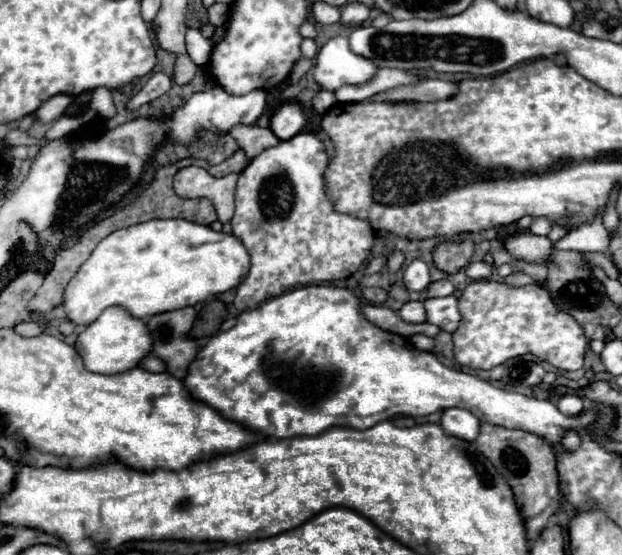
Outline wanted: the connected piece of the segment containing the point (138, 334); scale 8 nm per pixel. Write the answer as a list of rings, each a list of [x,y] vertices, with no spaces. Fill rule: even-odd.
[[[114,306],[104,310],[98,320],[94,320],[90,326],[86,326],[84,332],[78,334],[74,348],[80,354],[86,370],[98,374],[118,374],[136,368],[138,362],[148,354],[148,334],[144,334],[142,320],[130,316],[124,308]]]

